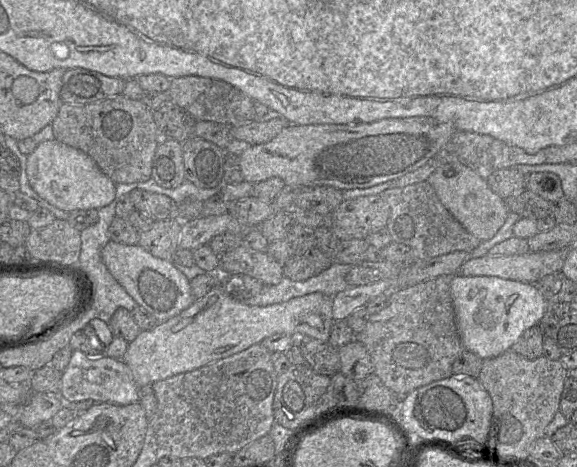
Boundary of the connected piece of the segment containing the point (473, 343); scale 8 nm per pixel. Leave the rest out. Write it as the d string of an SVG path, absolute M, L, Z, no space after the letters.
M454 275L450 289L463 347L482 359L510 350L526 330L538 326L551 306L537 284L496 276Z

